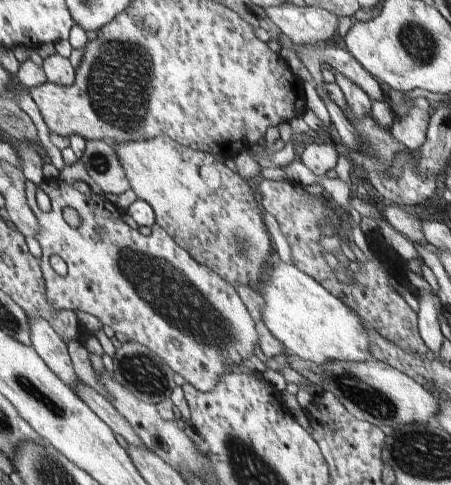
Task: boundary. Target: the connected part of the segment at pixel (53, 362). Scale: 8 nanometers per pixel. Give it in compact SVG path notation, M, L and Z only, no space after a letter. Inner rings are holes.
M37 315L27 318L31 345L36 348L40 357L69 386L83 383L74 373L68 346L52 323Z

